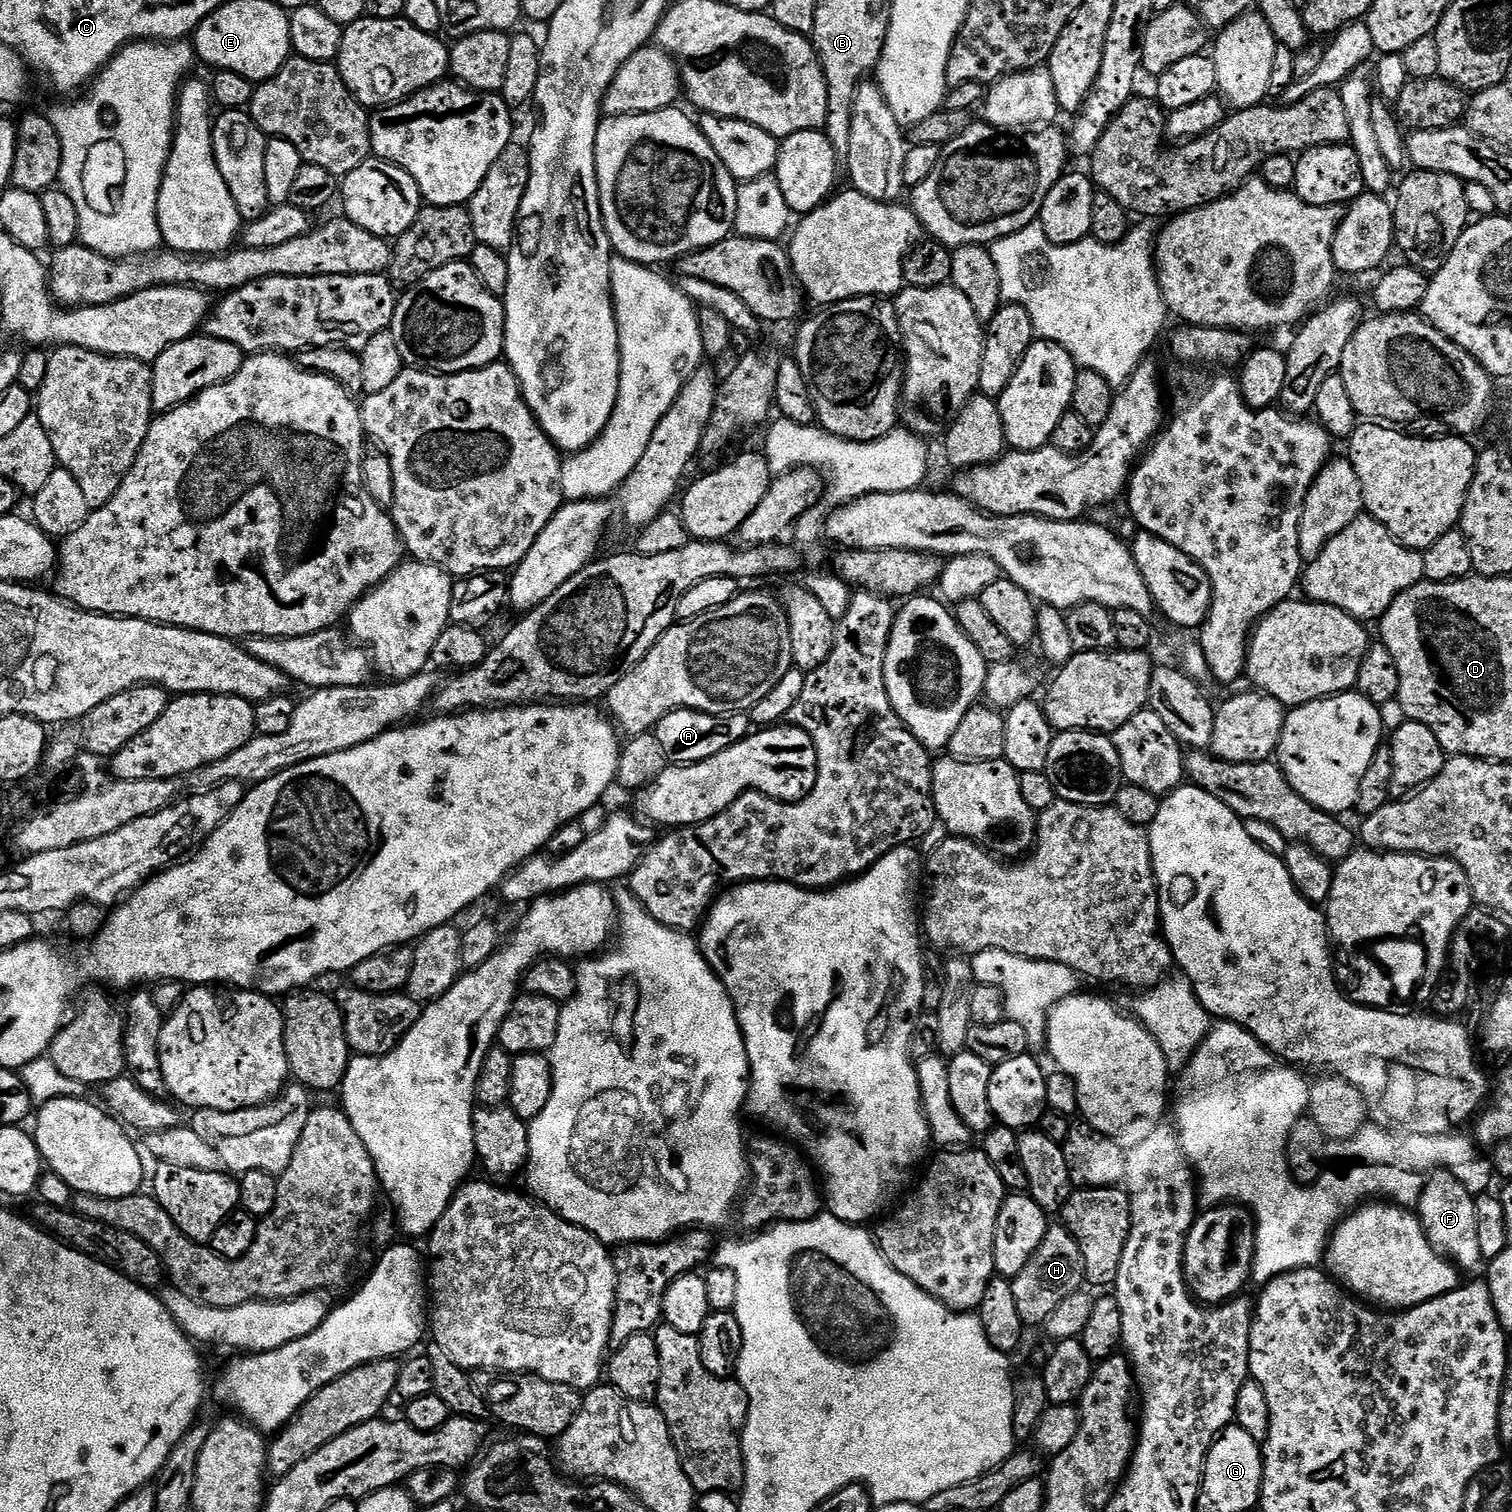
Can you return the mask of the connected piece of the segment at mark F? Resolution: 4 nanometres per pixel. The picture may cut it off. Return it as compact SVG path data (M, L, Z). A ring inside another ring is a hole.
M1437 1170L1424 1183L1418 1205L1420 1225L1436 1251L1447 1256L1461 1271L1474 1270L1484 1259L1479 1249L1476 1196L1454 1178L1454 1174Z

